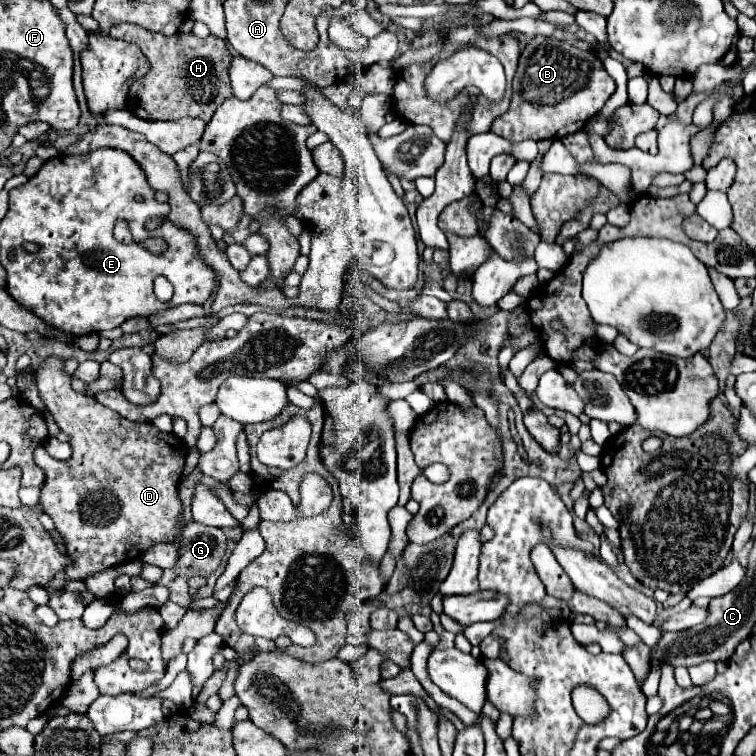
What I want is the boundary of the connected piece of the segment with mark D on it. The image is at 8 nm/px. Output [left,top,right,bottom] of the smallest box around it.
[35,358,189,588]

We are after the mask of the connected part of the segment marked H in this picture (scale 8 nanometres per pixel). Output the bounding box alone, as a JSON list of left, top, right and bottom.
[109,24,233,120]

